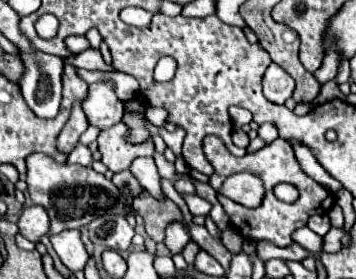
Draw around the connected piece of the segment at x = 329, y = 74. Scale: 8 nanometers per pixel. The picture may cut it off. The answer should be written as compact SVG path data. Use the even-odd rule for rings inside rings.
M332 46L332 48L328 48L328 52L326 52L326 56L324 56L322 66L314 72L316 80L318 80L320 84L324 84L324 82L328 82L328 80L334 80L336 70L338 70L338 64L340 64L340 50L338 50L336 46Z

